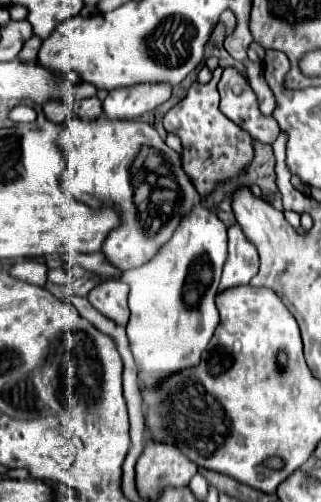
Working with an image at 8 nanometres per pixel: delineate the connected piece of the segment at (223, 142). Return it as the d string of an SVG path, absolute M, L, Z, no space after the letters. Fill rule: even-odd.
M218 66L212 73L212 79L207 85L193 83L187 91L187 97L179 101L165 113L163 125L167 133L175 133L183 145L183 165L189 171L189 177L197 191L207 197L219 183L225 183L241 173L253 161L253 139L247 131L235 125L219 111L219 92L217 84L221 78L223 68Z

